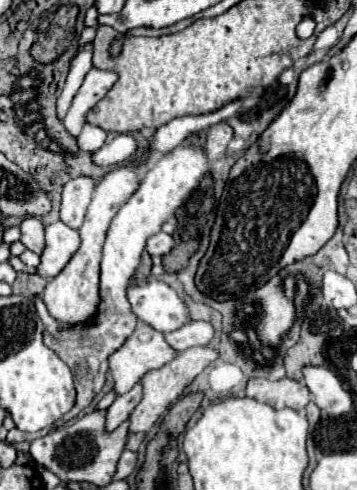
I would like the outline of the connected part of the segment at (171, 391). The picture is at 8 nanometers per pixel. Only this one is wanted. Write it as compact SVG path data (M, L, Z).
M195 346L195 348L187 348L183 352L179 352L169 364L165 364L163 368L157 368L157 370L151 370L147 372L143 378L141 378L141 384L143 384L143 400L139 402L139 406L133 410L133 414L129 416L129 430L131 432L149 432L153 428L153 424L159 420L159 416L163 412L167 412L167 408L171 404L175 404L185 388L195 380L195 376L199 376L209 362L215 362L219 358L219 352L215 348L209 348L209 346Z

